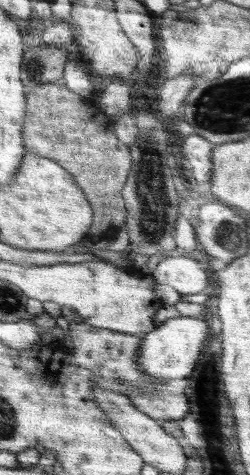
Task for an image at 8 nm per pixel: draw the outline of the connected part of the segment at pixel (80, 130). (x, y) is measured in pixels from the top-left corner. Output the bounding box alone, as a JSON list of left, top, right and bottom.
[24,79,131,237]

